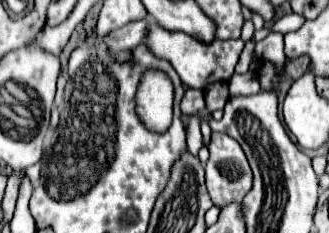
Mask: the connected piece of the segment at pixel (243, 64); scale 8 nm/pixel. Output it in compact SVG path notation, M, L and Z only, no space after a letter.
M248 40L246 46L244 46L244 50L242 50L242 54L240 54L240 60L238 60L238 64L236 64L236 72L238 72L238 74L246 74L246 72L248 72L250 62L252 62L252 58L250 58L252 52L254 52L254 40Z

